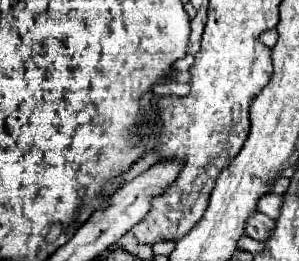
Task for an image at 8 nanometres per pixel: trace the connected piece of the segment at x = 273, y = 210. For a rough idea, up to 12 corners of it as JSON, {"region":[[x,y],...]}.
{"region":[[264,194],[258,210],[270,218],[278,218],[282,196]]}

